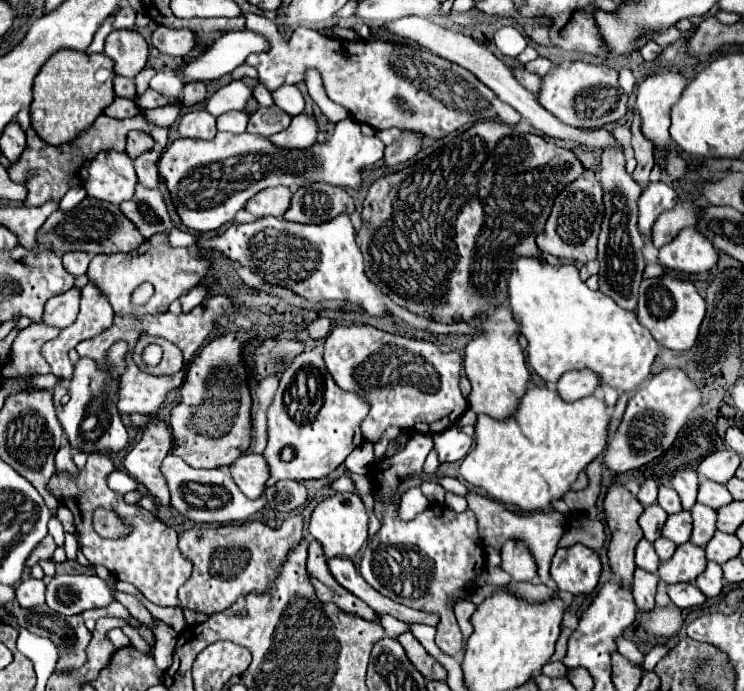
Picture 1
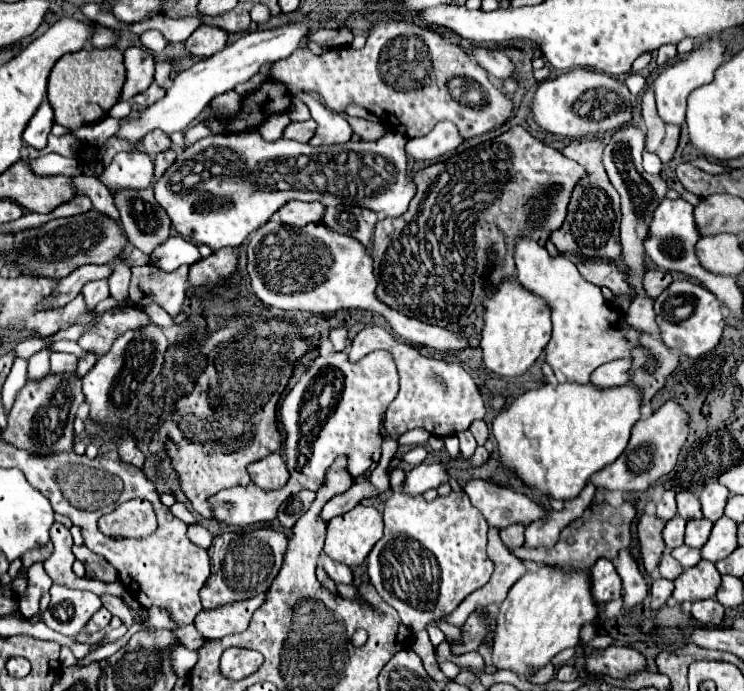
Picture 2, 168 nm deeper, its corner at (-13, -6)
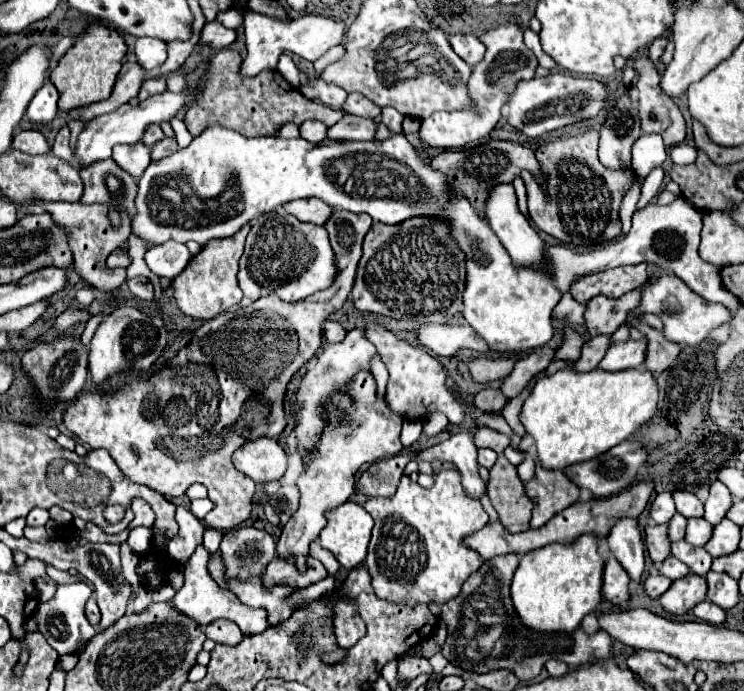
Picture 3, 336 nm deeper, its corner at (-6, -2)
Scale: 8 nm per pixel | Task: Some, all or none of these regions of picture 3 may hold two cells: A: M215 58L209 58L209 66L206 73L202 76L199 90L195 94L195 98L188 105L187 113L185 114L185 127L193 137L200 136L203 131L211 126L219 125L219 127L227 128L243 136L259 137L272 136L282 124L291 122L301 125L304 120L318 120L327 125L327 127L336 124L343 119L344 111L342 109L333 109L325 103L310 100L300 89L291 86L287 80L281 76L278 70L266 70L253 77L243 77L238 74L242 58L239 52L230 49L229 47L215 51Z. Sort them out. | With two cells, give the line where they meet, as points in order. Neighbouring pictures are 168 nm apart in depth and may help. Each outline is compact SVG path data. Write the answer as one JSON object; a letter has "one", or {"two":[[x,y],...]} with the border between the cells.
{"A":"one"}

